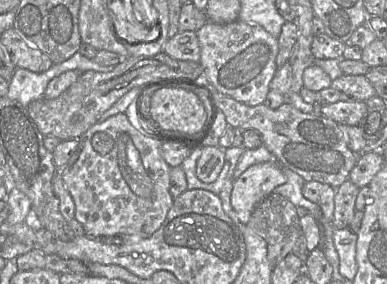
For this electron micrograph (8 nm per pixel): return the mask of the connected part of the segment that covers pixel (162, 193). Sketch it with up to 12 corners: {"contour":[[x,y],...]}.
{"contour":[[125,113],[60,169],[88,237],[148,238],[174,198]]}

